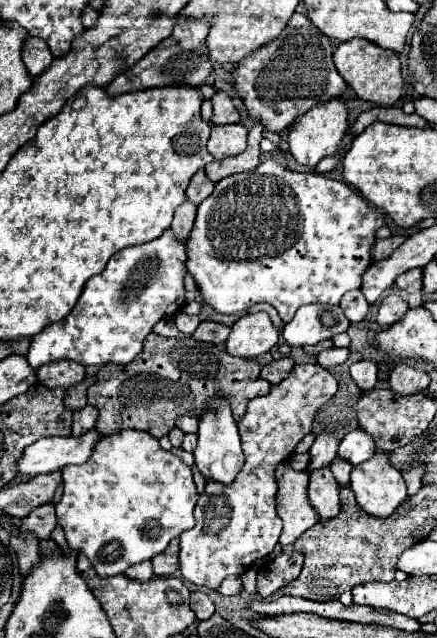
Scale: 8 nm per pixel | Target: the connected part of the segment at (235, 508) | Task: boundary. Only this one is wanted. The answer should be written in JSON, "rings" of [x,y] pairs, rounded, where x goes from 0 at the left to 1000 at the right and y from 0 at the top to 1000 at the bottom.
{"rings":[[[698,569],[675,572],[657,594],[648,594],[638,603],[625,603],[620,613],[602,622],[584,622],[570,635],[561,650],[547,660],[547,676],[556,688],[556,713],[561,729],[542,741],[538,754],[529,760],[487,757],[487,751],[474,751],[469,770],[455,776],[455,785],[446,792],[446,823],[432,832],[414,835],[414,864],[410,864],[410,892],[414,901],[455,917],[497,923],[506,911],[524,901],[556,901],[588,876],[602,876],[616,870],[643,839],[643,813],[629,801],[629,776],[634,776],[634,754],[629,754],[629,732],[661,719],[680,701],[680,694],[712,679],[712,663],[721,647],[771,616],[771,594],[735,572]]]}

